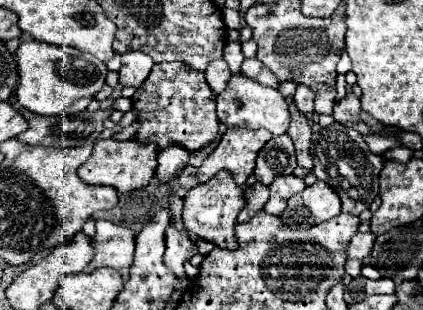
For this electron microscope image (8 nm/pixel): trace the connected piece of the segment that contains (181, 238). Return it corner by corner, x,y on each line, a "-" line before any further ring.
172,227
166,229
166,253
164,253
164,265
170,273
176,275
178,281
188,283
184,263
196,253
196,245
190,241
190,237
182,231
176,231

